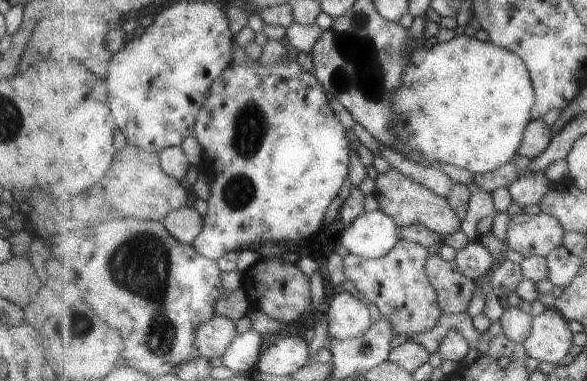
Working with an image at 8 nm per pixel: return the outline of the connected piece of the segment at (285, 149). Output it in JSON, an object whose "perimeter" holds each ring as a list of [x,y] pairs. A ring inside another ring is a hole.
{"perimeter":[[[286,56],[273,67],[263,67],[258,60],[246,58],[246,63],[236,65],[232,62],[223,74],[211,85],[209,98],[201,107],[197,124],[194,128],[194,136],[202,148],[202,156],[213,164],[213,176],[210,179],[210,197],[207,200],[208,208],[204,214],[202,231],[192,242],[193,246],[203,255],[213,260],[223,258],[231,250],[254,250],[263,244],[285,245],[286,242],[299,242],[313,238],[325,224],[323,214],[327,212],[329,204],[335,200],[335,196],[341,192],[347,176],[349,176],[349,162],[351,162],[351,140],[347,136],[345,126],[335,116],[333,108],[327,102],[327,94],[324,86],[314,73],[306,72],[299,62],[287,60]]]}

